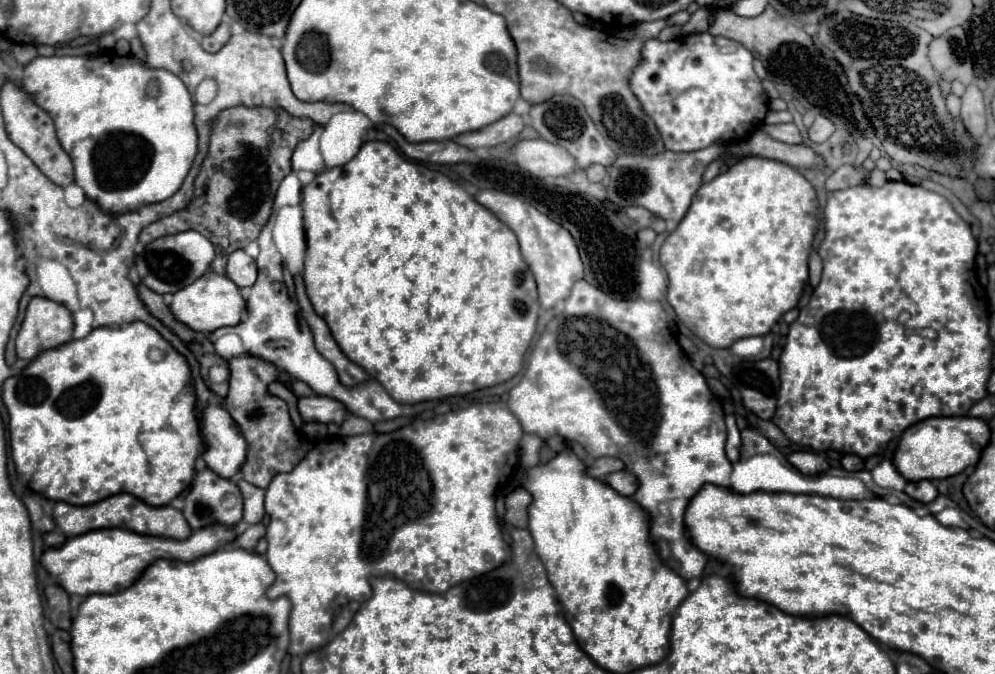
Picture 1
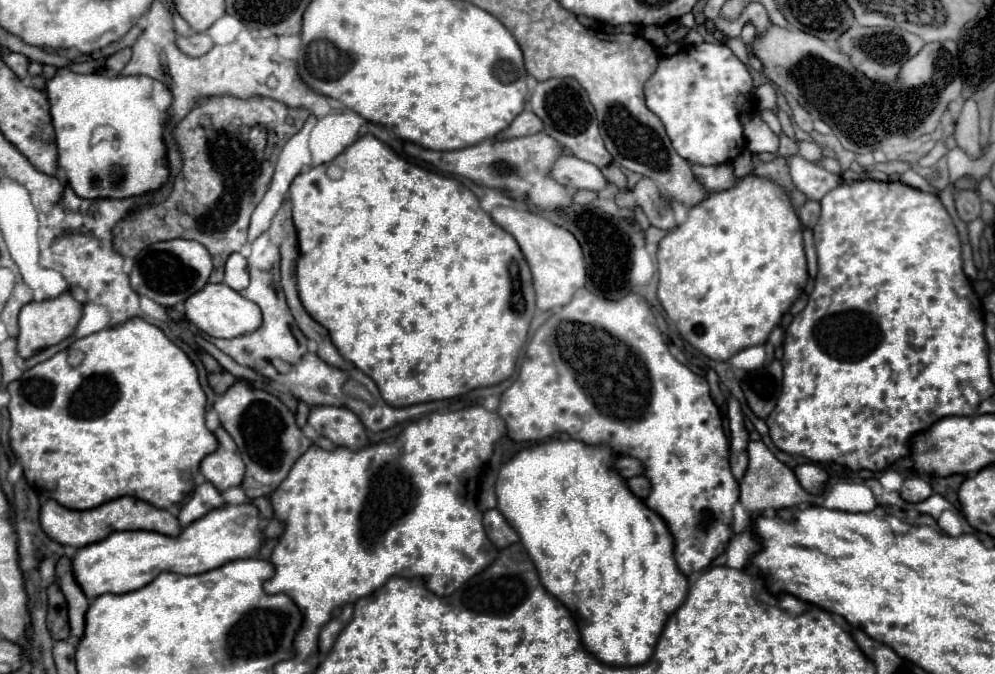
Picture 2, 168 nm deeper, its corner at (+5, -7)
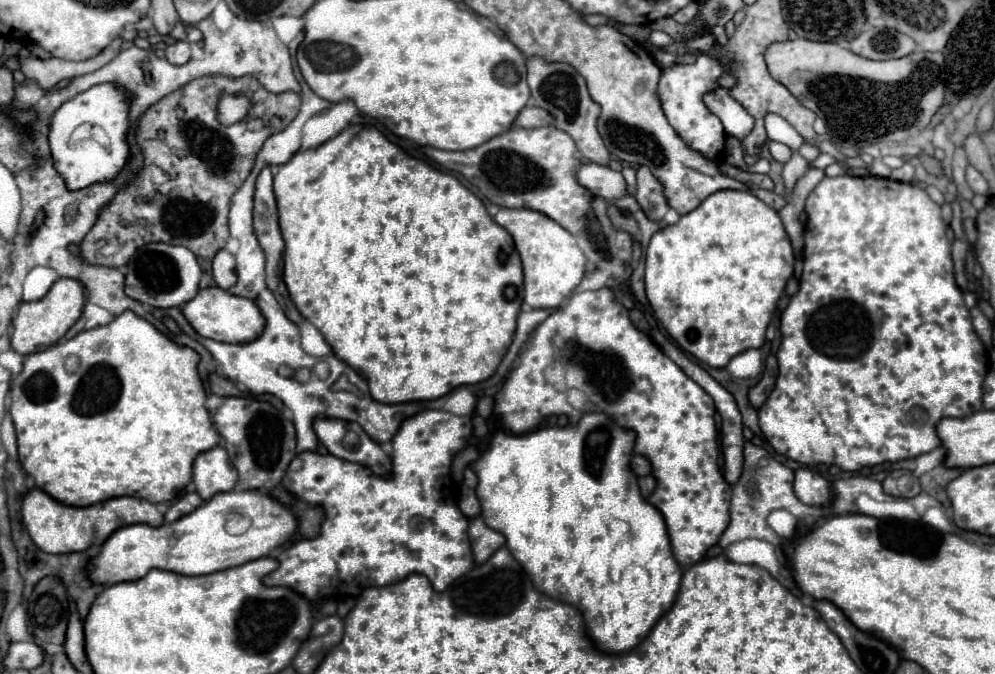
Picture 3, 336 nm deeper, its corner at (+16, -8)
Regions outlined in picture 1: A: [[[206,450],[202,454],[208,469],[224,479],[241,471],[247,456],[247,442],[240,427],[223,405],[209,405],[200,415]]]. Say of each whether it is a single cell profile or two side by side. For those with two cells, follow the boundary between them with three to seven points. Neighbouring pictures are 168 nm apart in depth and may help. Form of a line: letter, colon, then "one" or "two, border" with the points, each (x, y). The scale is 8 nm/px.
A: one

